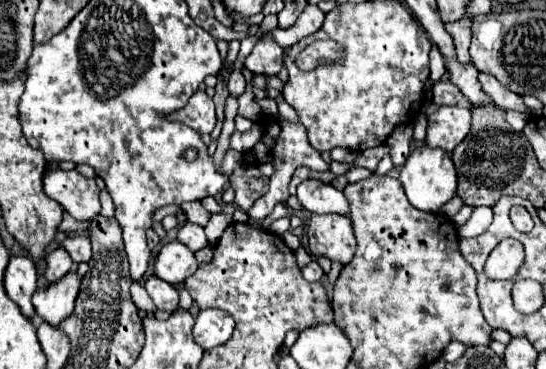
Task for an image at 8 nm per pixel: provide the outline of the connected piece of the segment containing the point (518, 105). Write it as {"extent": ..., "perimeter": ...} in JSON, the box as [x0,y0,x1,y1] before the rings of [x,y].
{"extent":[479,72,527,112],"perimeter":[[[479,72],[479,82],[481,82],[481,88],[485,88],[485,92],[491,96],[491,100],[499,108],[503,108],[503,110],[517,110],[517,112],[523,112],[527,108],[523,104],[523,100],[521,100],[519,94],[509,92],[509,88],[505,88],[503,84],[499,84],[493,76]]]}

